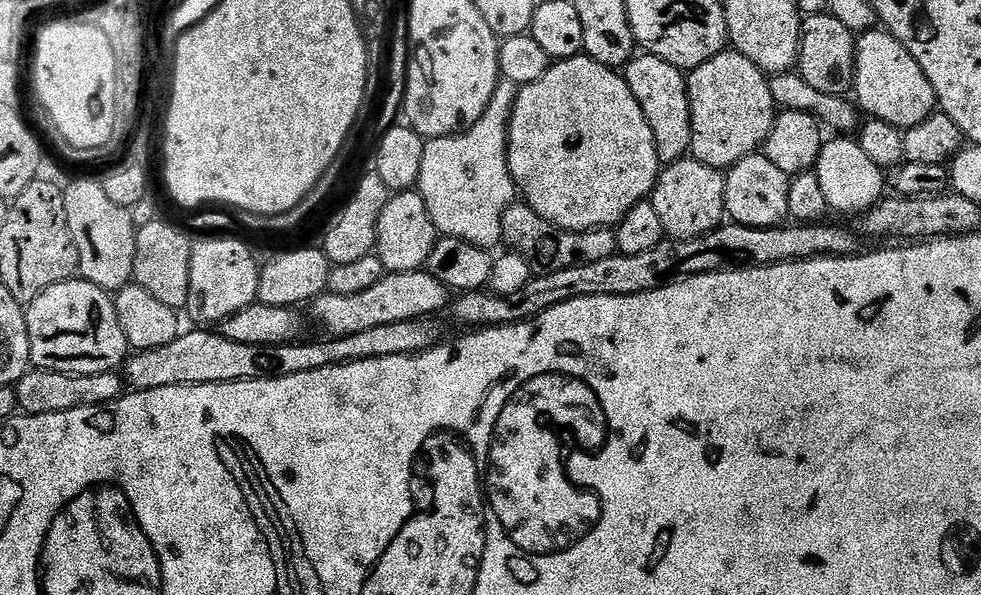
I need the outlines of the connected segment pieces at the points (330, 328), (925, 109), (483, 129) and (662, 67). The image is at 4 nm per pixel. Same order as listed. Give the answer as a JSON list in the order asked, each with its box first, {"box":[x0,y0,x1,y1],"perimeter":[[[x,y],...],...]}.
[{"box":[313,270,450,337],"perimeter":[[[426,270],[418,272],[387,273],[381,282],[362,290],[359,294],[334,295],[324,293],[313,301],[314,316],[317,322],[331,337],[349,336],[371,327],[393,325],[395,322],[427,319],[430,314],[447,309],[450,290],[438,282]]]},{"box":[854,30,937,130],"perimeter":[[[873,30],[863,33],[856,42],[856,78],[854,81],[854,100],[861,109],[868,111],[867,115],[874,120],[881,120],[890,126],[907,130],[926,122],[937,111],[936,95],[922,74],[922,66],[914,62],[910,50],[902,46],[902,42],[894,39],[887,30]]]},{"box":[418,79,518,250],"perimeter":[[[501,79],[494,90],[494,98],[490,98],[486,114],[478,118],[473,128],[459,136],[443,136],[425,143],[418,191],[426,202],[426,210],[430,210],[430,218],[440,236],[462,238],[462,242],[470,242],[489,250],[495,249],[496,243],[501,243],[502,214],[506,214],[518,196],[516,184],[508,169],[508,119],[512,117],[512,108],[516,105],[517,91],[518,85]]]},{"box":[622,54,692,166],"perimeter":[[[640,54],[628,61],[622,75],[630,86],[634,98],[638,98],[638,106],[642,106],[646,122],[650,122],[654,146],[658,150],[661,165],[667,166],[685,159],[692,151],[690,98],[685,73],[670,66],[670,62],[662,62],[662,58]]]}]

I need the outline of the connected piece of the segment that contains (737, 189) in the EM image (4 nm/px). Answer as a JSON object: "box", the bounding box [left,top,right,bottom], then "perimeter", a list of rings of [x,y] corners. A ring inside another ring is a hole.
{"box":[724,154,790,228],"perimeter":[[[763,154],[742,158],[727,169],[724,178],[724,210],[727,219],[747,228],[778,228],[789,219],[790,178]]]}

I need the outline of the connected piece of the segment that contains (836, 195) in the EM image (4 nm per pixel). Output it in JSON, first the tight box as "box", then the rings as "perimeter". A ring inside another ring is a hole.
{"box":[814,138,886,217],"perimeter":[[[832,138],[820,149],[820,157],[814,169],[822,182],[822,191],[826,194],[826,202],[833,213],[845,212],[855,217],[857,214],[869,212],[874,205],[885,199],[886,172],[872,161],[866,150],[852,138]],[[885,176],[885,180],[884,180]]]}

